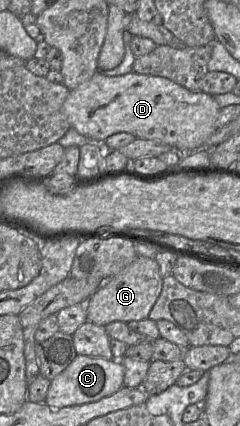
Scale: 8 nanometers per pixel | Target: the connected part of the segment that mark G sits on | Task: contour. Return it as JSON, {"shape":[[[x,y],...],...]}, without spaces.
{"shape":[[[137,256],[125,269],[107,279],[87,300],[87,321],[105,327],[112,322],[147,319],[161,293],[162,280],[159,265],[153,256]]]}

